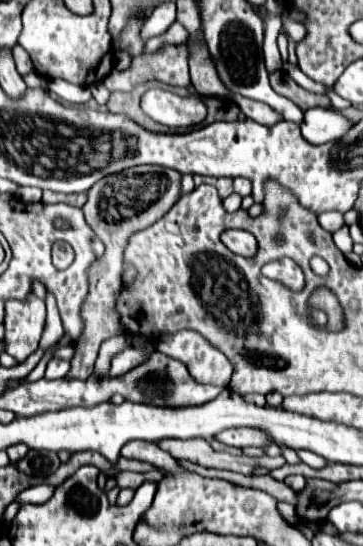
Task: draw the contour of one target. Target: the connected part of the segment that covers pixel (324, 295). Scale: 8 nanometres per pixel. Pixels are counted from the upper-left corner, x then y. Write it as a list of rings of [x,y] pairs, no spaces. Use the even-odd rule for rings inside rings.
[[[319,288],[319,290],[315,290],[315,294],[311,296],[309,302],[311,302],[313,306],[317,306],[317,308],[323,308],[323,310],[329,314],[327,330],[335,332],[335,330],[341,330],[341,328],[343,328],[341,308],[339,308],[339,302],[337,302],[337,298],[333,296],[333,292],[329,292],[327,288]]]

